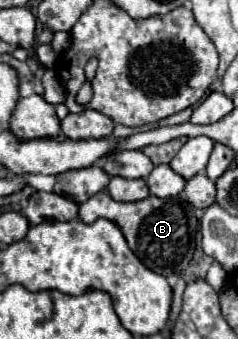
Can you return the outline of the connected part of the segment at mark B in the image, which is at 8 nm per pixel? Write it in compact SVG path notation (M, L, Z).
M106 191L92 195L86 203L80 205L80 221L84 223L94 223L96 219L110 219L120 227L124 233L128 247L132 253L152 271L170 277L182 273L194 253L194 235L198 231L198 219L194 215L194 207L186 203L184 197L166 197L158 199L154 195L134 201L134 203L120 203L114 201Z

